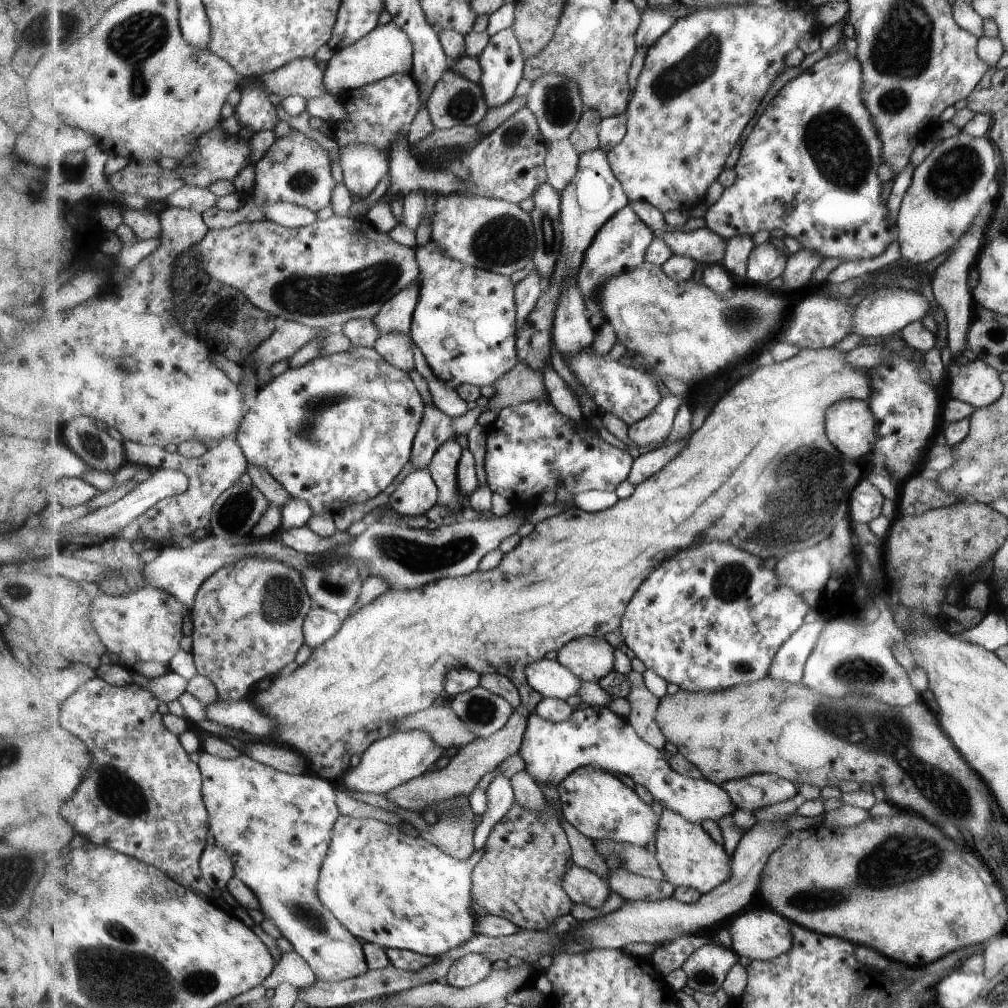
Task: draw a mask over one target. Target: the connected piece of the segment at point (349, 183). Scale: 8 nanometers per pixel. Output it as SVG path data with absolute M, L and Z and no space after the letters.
M358 144L341 149L343 183L349 192L367 199L390 171L389 150Z

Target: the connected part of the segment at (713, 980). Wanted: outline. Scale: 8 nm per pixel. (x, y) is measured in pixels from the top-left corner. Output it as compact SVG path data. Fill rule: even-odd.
M718 943L699 947L684 964L688 972L688 986L693 990L713 994L724 988L724 982L739 955Z

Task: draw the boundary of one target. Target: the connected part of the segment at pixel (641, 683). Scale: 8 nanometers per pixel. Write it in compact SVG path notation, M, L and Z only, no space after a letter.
M633 670L628 677L632 684L632 691L628 696L632 711L628 719L643 740L664 751L668 738L663 734L656 719L661 699L649 690L644 675L640 672Z

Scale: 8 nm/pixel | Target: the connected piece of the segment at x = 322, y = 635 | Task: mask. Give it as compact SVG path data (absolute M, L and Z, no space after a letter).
M313 606L312 610L305 617L305 643L315 650L337 635L343 623L343 615L329 612L329 610L323 607Z

